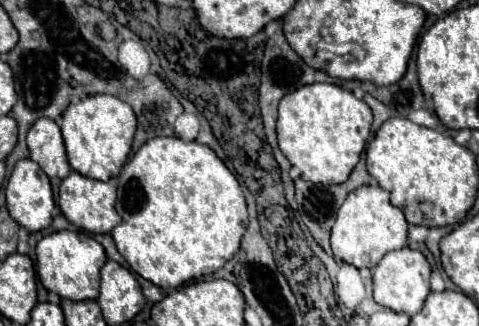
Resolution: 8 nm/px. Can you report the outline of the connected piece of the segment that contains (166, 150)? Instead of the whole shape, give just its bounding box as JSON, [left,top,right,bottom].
[111,136,249,288]

